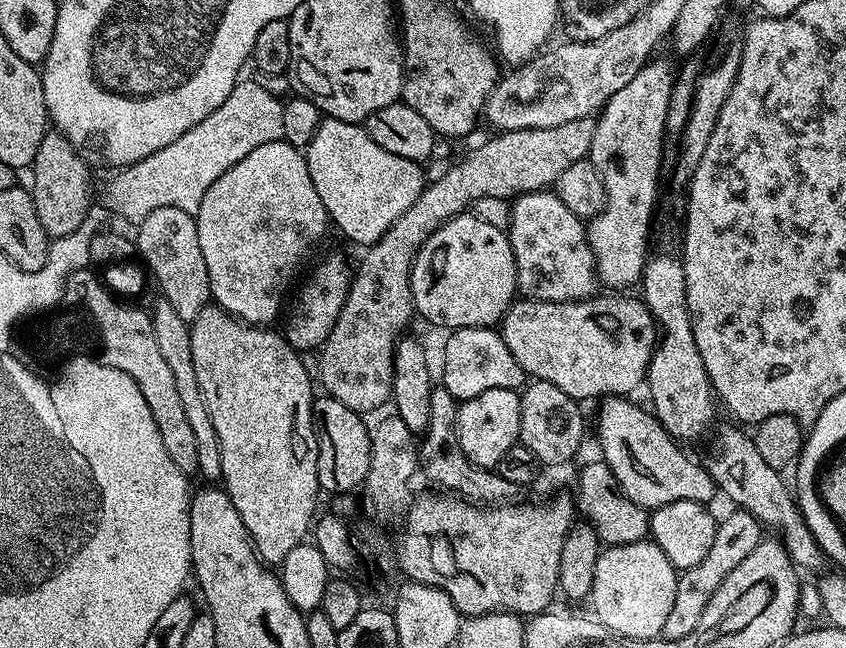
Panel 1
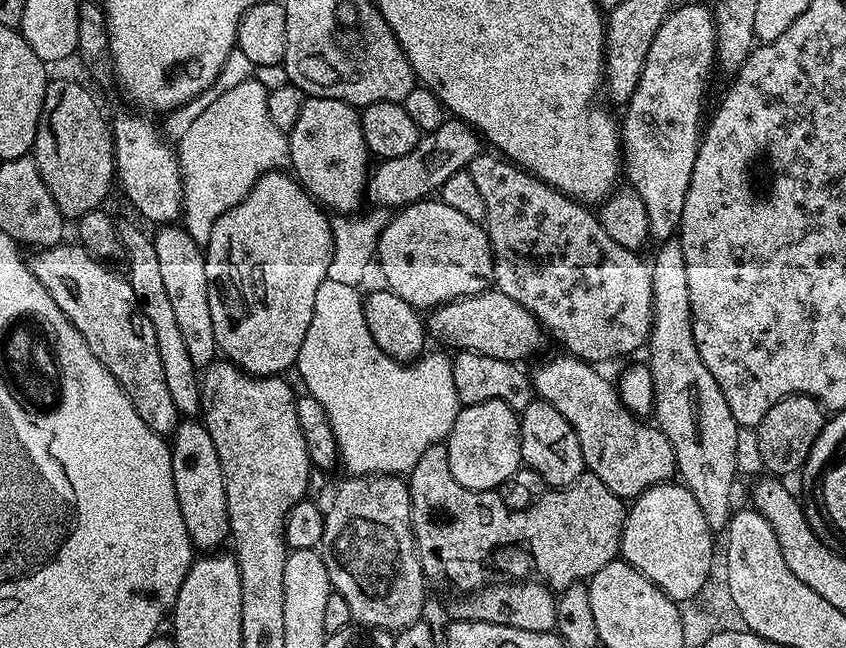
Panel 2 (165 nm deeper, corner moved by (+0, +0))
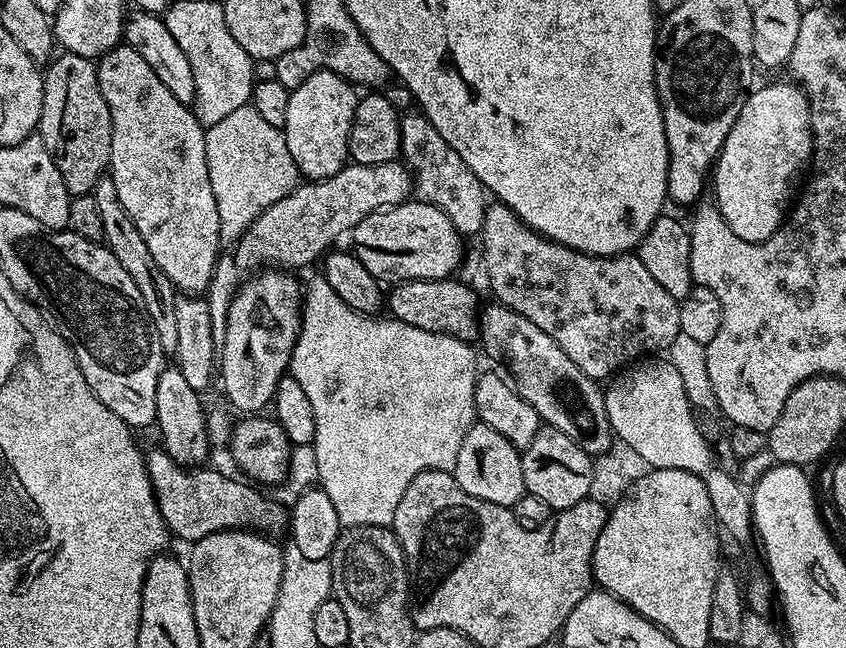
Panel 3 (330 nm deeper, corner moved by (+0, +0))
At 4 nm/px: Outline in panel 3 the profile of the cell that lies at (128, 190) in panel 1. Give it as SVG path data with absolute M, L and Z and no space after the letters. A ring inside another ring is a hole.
M251 106L234 110L222 122L208 126L204 141L210 190L214 190L214 202L218 202L220 242L234 246L266 209L300 187L302 177L290 150L286 150L283 131L270 126Z

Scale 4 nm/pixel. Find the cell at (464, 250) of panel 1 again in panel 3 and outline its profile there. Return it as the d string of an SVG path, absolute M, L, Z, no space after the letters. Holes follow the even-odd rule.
M410 199L404 204L393 208L384 208L380 212L370 214L358 222L358 226L350 233L353 240L356 257L374 274L374 278L381 282L403 282L406 280L447 280L460 264L464 256L464 244L460 231L450 222L450 218L438 206L430 206L418 199Z

